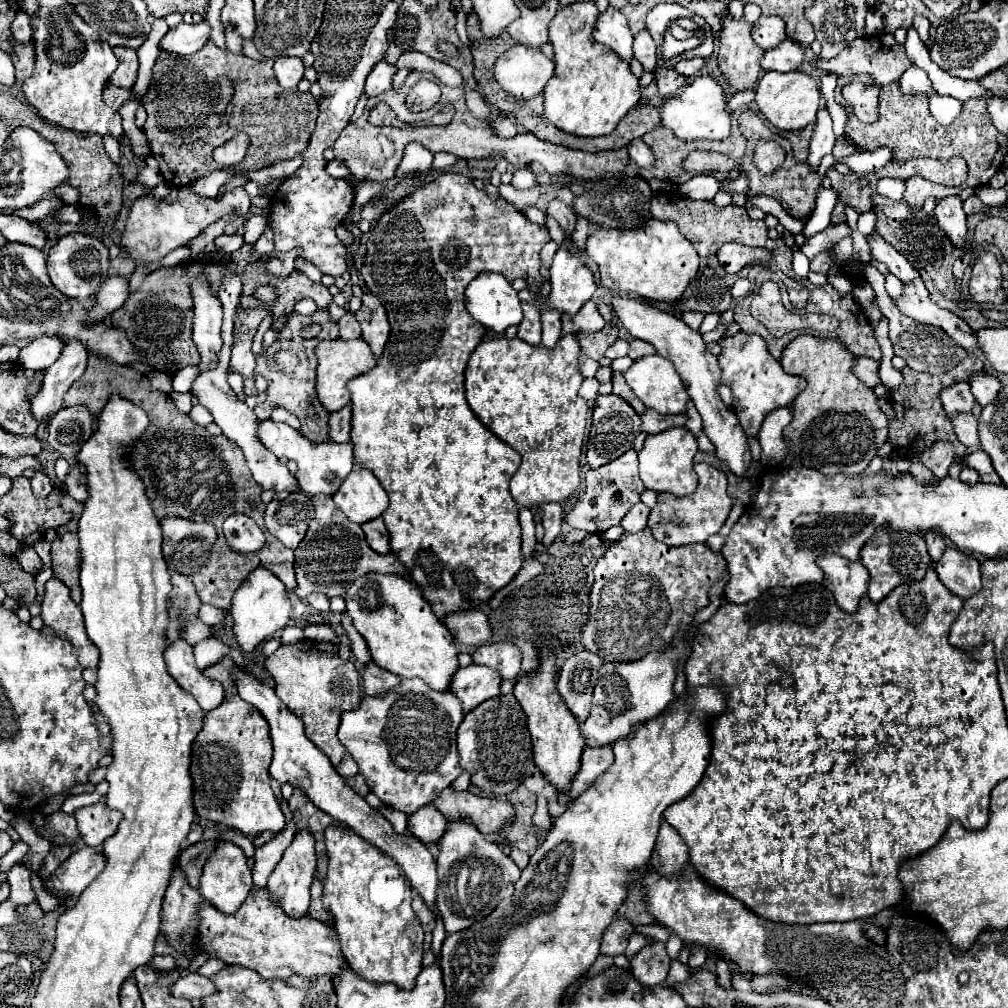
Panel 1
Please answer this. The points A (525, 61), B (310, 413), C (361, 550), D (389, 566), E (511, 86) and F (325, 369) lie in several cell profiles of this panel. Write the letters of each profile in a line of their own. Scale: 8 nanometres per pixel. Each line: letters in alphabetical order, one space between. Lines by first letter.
A E
B
C D
F

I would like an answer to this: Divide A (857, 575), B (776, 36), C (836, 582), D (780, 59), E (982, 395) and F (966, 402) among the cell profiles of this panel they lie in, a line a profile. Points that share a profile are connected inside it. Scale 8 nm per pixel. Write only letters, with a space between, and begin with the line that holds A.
A C
B
D
E
F

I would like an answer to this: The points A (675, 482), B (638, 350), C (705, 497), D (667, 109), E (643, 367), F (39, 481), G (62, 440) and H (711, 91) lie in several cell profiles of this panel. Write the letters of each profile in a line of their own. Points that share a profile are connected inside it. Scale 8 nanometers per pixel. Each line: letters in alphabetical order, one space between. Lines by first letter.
A
B
C
D H
E
F
G

